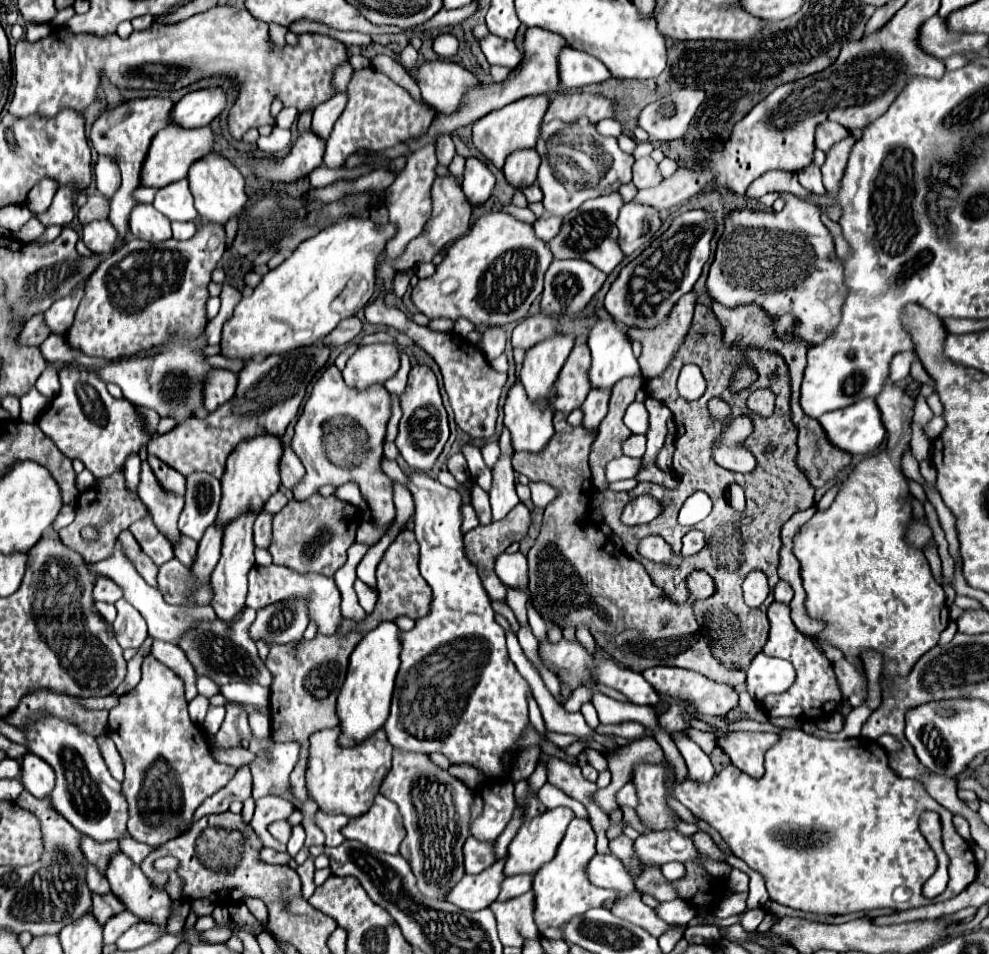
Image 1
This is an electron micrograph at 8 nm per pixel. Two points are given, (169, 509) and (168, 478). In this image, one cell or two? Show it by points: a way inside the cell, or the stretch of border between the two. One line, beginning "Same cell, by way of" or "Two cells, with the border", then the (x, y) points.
Two cells, with the border (147, 461), (160, 487), (164, 491), (170, 492), (172, 495), (185, 497)

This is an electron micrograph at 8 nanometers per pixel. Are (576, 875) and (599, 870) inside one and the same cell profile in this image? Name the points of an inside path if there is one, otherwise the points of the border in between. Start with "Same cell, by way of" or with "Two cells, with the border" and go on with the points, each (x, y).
Two cells, with the border (597, 854), (594, 855), (587, 868), (590, 883), (596, 887), (608, 888), (616, 892), (615, 897), (607, 900), (604, 907)

